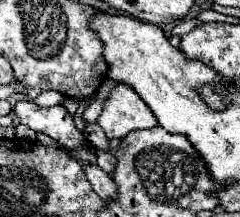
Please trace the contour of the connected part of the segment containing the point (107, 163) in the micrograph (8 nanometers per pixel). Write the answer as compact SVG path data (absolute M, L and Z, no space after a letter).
M97 152L97 164L105 170L105 172L113 172L113 168L115 168L115 156L111 154L111 152Z

